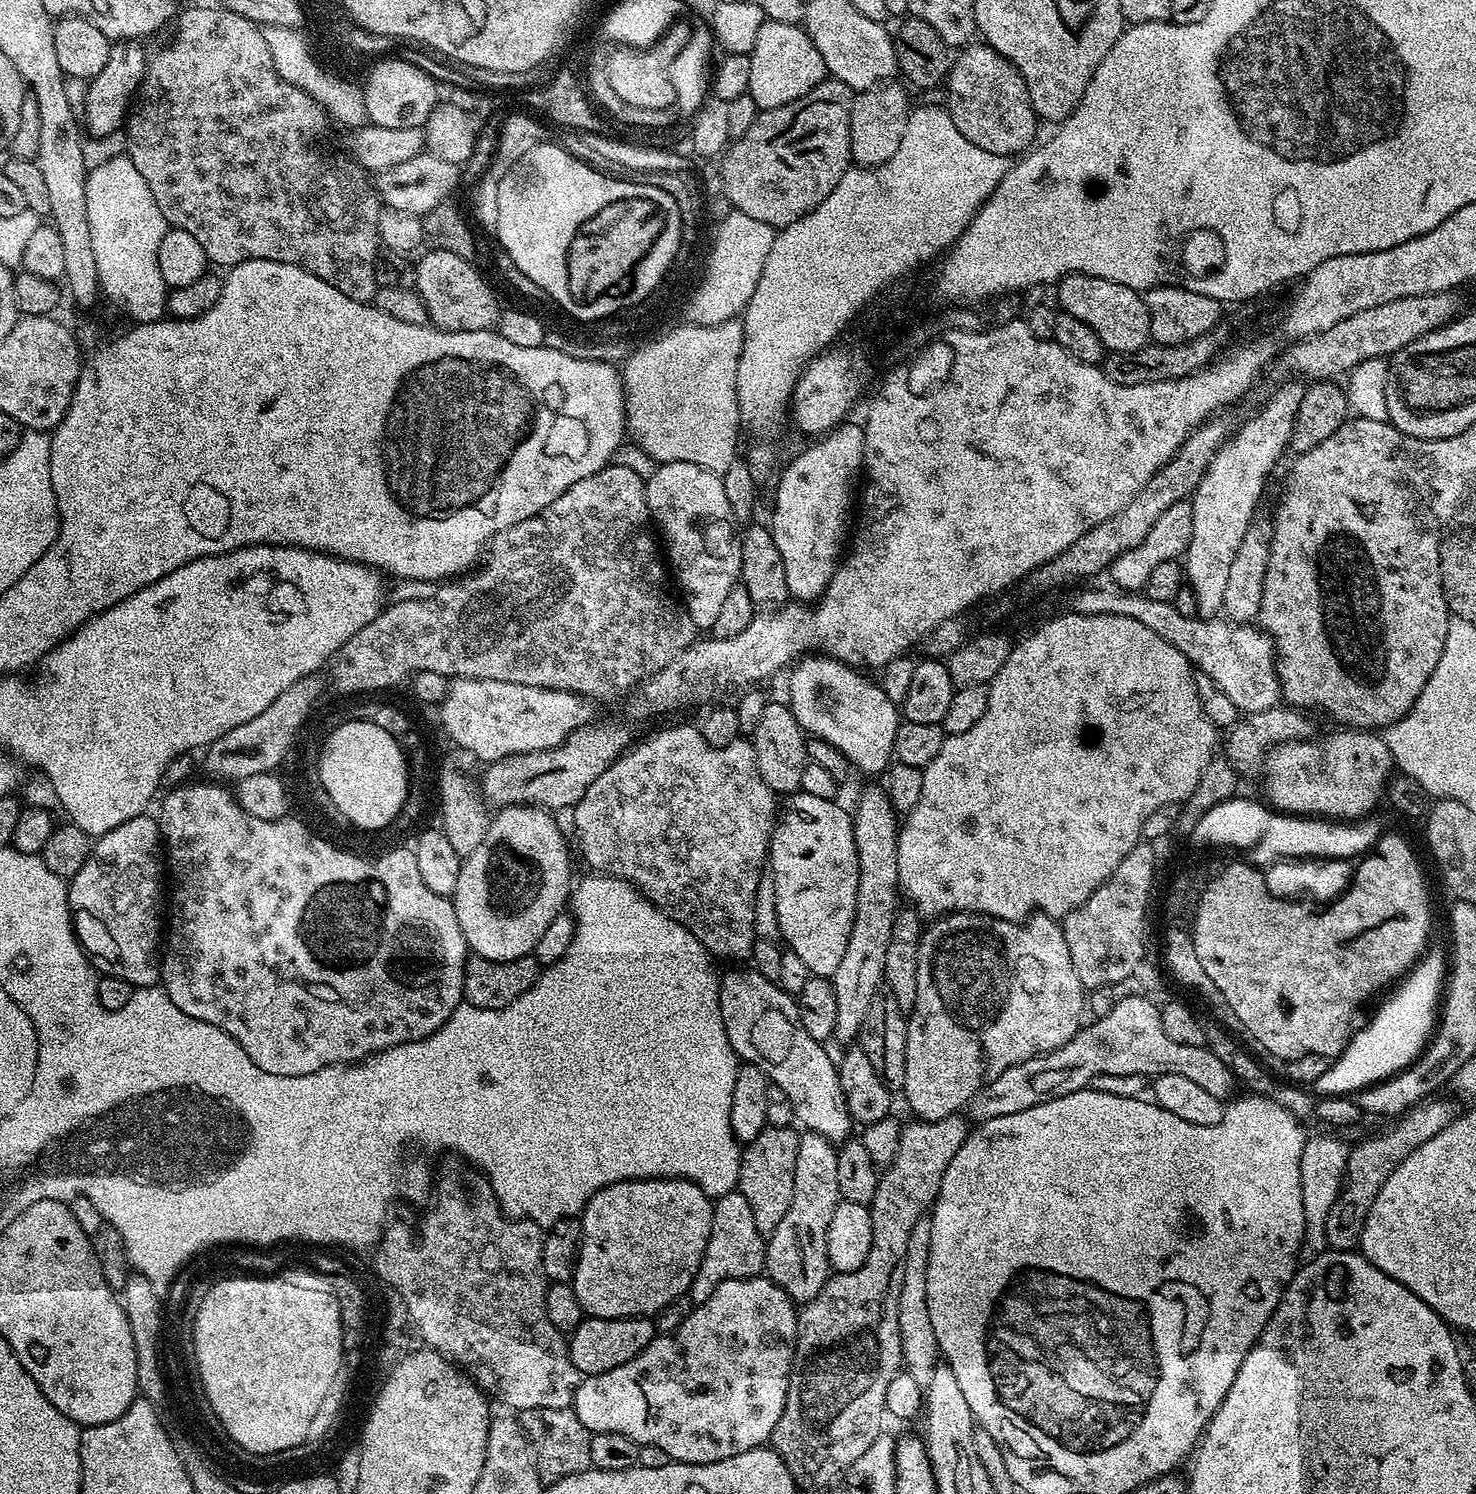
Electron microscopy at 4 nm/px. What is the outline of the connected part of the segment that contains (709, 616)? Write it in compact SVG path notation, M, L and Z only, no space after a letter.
M670 462L660 464L655 474L646 480L648 490L648 508L651 510L655 523L660 523L664 536L668 539L666 556L676 567L676 576L680 584L689 592L686 607L693 624L697 629L710 630L722 611L726 602L726 594L737 587L740 580L740 563L742 562L741 533L738 525L732 518L730 502L726 502L724 481L717 473L708 472L690 462Z

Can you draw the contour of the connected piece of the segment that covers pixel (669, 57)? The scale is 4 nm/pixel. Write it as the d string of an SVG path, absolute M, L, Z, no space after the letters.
M680 18L666 27L659 38L648 47L620 46L616 48L617 52L606 56L610 86L614 86L618 98L622 98L622 102L630 102L630 106L646 106L646 110L673 107L676 98L670 76L671 66L687 46L692 32L693 25Z

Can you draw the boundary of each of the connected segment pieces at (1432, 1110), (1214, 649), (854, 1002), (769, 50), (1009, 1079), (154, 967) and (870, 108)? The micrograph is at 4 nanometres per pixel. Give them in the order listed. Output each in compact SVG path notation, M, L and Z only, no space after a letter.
M1429 1098L1413 1108L1409 1108L1403 1116L1393 1119L1385 1132L1364 1140L1348 1153L1348 1164L1345 1166L1343 1187L1337 1194L1337 1200L1330 1207L1325 1224L1325 1242L1334 1252L1350 1252L1360 1247L1360 1235L1364 1229L1366 1218L1370 1214L1370 1206L1374 1206L1374 1198L1378 1198L1378 1190L1390 1178L1393 1170L1406 1159L1418 1146L1422 1146L1430 1138L1434 1138L1451 1124L1454 1111L1444 1100Z
M1088 588L1078 593L1072 600L1071 611L1077 616L1125 616L1140 622L1146 630L1154 630L1158 638L1175 646L1189 664L1209 676L1213 685L1221 688L1241 713L1266 711L1277 705L1282 693L1274 667L1274 645L1259 627L1233 626L1220 618L1183 616L1173 603L1158 602L1143 591L1108 588Z
M883 787L868 788L856 800L856 812L851 813L852 837L858 854L858 898L854 910L854 922L850 938L846 942L846 954L838 962L838 970L830 979L838 998L838 1022L832 1031L832 1040L840 1046L848 1046L861 1035L864 1018L873 997L878 994L885 979L886 952L891 942L891 927L898 911L898 813L893 808Z
M765 19L762 30L758 30L758 42L754 42L750 53L750 86L747 95L754 98L757 109L777 108L794 102L825 76L822 54L818 54L814 42L799 23L783 24Z
M1145 995L1124 996L1117 999L1114 1010L1110 1014L1093 1019L1093 1024L1085 1023L1080 1031L1062 1047L1053 1052L1043 1052L1040 1056L1030 1058L1026 1062L1018 1062L1010 1066L996 1080L991 1081L983 1090L976 1093L966 1105L966 1116L969 1121L983 1122L1002 1118L1010 1114L1018 1114L1022 1110L1030 1110L1030 1106L1042 1106L1051 1100L1069 1096L1075 1092L1085 1091L1098 1075L1142 1075L1147 1078L1161 1073L1172 1073L1188 1078L1207 1093L1220 1101L1227 1101L1238 1087L1238 1081L1232 1071L1212 1052L1208 1046L1186 1046L1182 1042L1174 1042L1174 1038L1166 1038L1166 1030L1160 1025L1160 1013L1157 1005L1152 1005Z
M148 814L135 816L133 820L127 820L125 824L118 825L114 830L105 832L91 845L88 861L78 870L78 874L73 876L68 884L68 910L72 917L72 926L76 934L76 939L80 942L80 947L90 957L90 963L97 973L109 976L120 976L126 982L132 984L137 989L144 988L147 984L157 983L160 980L160 964L158 963L158 952L156 947L162 944L162 924L160 928L160 864L156 861L156 843L161 843L159 823L152 820Z
M881 82L874 88L857 91L852 98L850 110L850 138L852 139L852 160L860 166L886 163L898 150L910 111L905 85L897 82Z

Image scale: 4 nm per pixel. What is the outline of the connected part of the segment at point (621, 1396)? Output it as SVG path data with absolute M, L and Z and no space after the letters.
M753 1278L722 1282L722 1286L718 1286L718 1290L714 1290L714 1294L705 1304L695 1305L689 1315L675 1325L676 1333L673 1336L662 1337L663 1335L661 1335L659 1338L653 1339L652 1343L647 1344L630 1362L626 1362L609 1372L581 1379L576 1386L574 1397L574 1407L578 1418L582 1418L582 1426L586 1426L588 1431L593 1434L597 1432L626 1434L626 1438L636 1441L639 1445L653 1444L661 1447L666 1454L671 1456L673 1461L682 1464L713 1464L719 1460L749 1452L751 1448L767 1445L772 1439L774 1426L786 1406L788 1375L792 1372L792 1353L796 1342L797 1327L797 1305L771 1280Z

